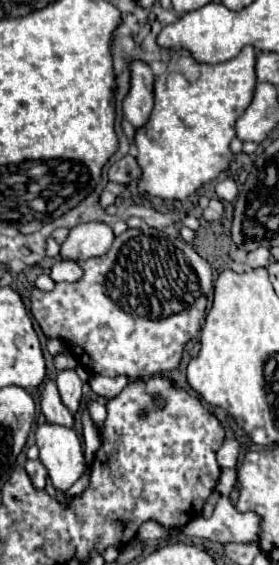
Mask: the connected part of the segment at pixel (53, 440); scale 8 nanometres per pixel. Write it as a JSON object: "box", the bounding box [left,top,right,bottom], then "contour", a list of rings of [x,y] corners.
{"box":[35,421,85,489],"contour":[[[45,421],[37,425],[35,437],[41,461],[47,467],[55,489],[69,489],[85,471],[83,445],[75,429]]]}

